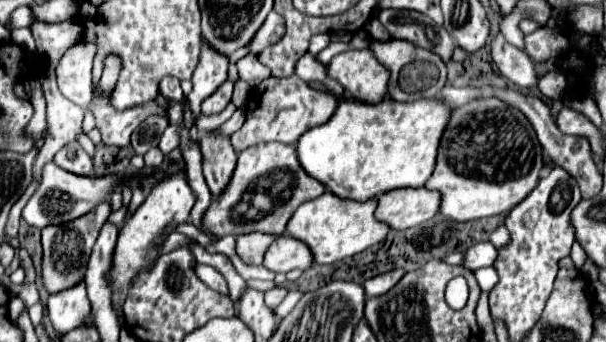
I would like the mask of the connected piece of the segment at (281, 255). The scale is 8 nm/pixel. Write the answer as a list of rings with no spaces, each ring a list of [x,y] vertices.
[[[289,235],[277,237],[263,255],[263,265],[273,273],[287,273],[291,269],[307,269],[313,265],[309,249]]]

